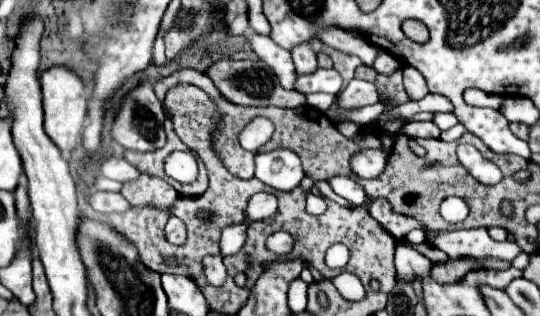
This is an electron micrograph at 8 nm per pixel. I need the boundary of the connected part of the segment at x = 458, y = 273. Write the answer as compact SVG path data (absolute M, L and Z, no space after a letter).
M471 257L463 259L463 261L455 261L449 259L445 265L433 265L431 269L431 277L439 284L451 284L461 281L469 271L477 271L477 269L509 269L511 263L509 261L495 261L495 259L487 259L487 261L475 261Z

